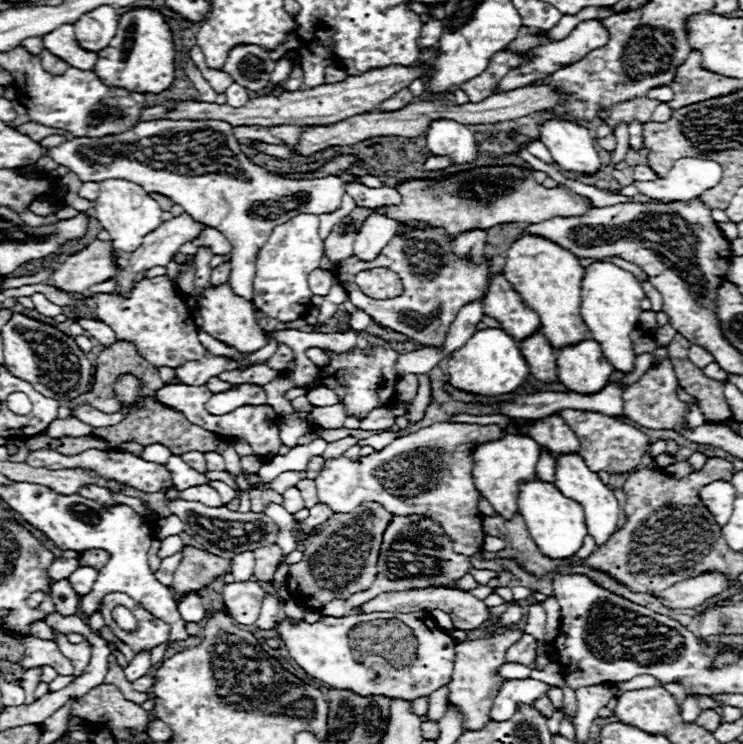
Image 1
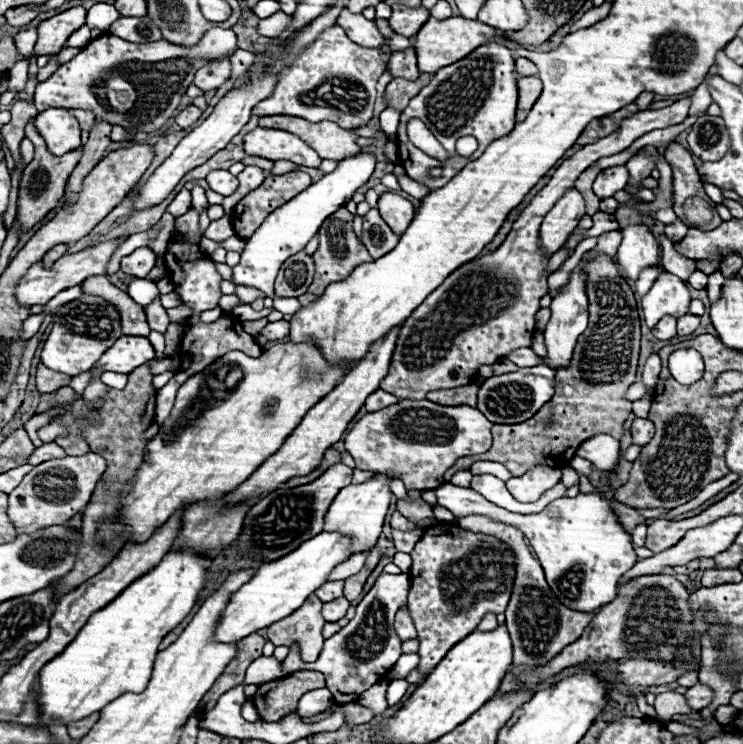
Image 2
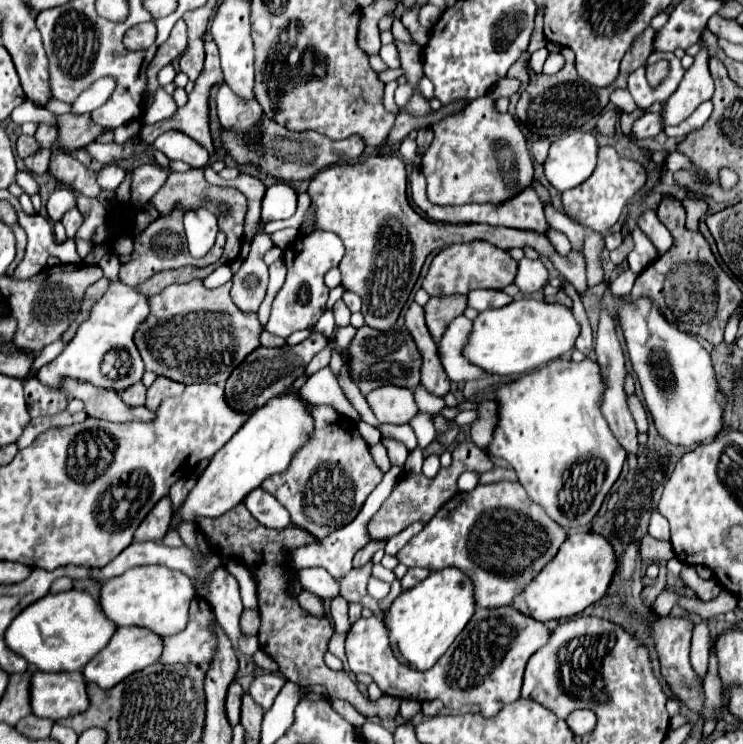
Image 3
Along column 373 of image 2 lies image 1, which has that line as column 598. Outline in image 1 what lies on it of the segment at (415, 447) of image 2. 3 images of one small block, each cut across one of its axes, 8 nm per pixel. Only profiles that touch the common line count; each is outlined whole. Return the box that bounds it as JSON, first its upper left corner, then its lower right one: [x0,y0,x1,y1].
[560,410,648,472]

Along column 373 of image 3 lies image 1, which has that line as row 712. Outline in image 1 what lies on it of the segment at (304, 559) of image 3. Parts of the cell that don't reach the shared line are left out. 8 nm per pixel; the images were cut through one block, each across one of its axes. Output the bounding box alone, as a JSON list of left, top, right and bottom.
[492,680,550,720]

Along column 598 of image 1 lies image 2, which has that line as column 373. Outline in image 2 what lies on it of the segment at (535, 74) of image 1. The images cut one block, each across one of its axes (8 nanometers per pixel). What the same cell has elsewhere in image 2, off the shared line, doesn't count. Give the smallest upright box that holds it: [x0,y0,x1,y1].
[336,8,384,46]

